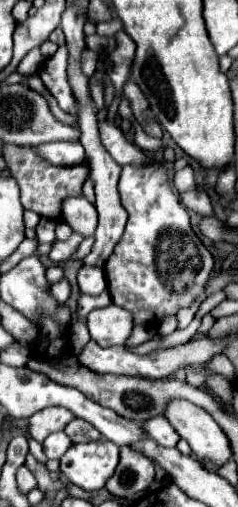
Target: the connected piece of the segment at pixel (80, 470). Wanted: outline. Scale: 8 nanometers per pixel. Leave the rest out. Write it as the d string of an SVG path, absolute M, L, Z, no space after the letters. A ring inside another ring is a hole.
M101 438L97 442L73 444L61 458L61 474L83 490L99 490L111 478L119 464L119 450L113 442Z

